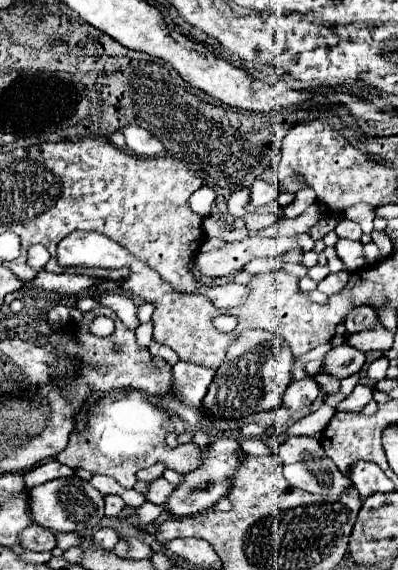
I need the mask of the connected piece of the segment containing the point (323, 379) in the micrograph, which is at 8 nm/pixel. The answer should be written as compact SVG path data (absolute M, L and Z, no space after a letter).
M326 372L314 374L314 380L316 380L328 394L336 394L338 388L340 388L340 380L334 378L334 376L330 376L330 374L326 374Z

